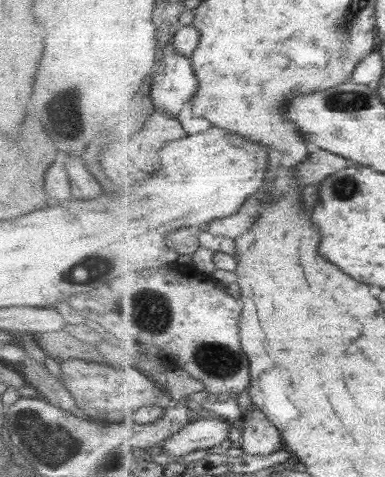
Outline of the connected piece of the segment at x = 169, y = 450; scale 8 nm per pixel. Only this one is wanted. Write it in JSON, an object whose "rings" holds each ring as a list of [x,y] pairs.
{"rings":[[[203,419],[185,426],[177,435],[161,444],[161,454],[169,454],[170,458],[187,456],[191,452],[209,450],[223,444],[229,436],[229,424],[226,420]]]}

